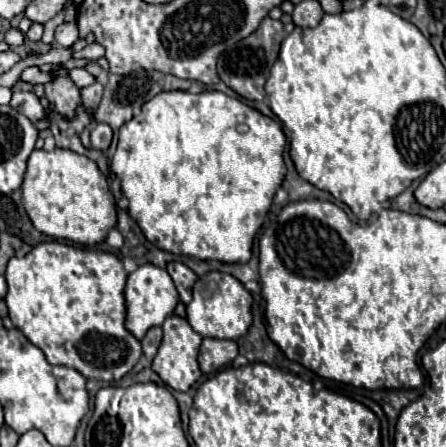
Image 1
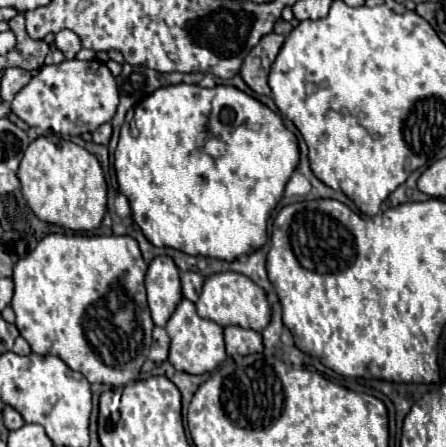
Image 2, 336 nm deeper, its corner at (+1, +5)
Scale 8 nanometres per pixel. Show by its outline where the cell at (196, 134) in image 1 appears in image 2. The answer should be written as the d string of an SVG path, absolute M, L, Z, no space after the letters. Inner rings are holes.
M178 83L178 85L160 87L156 93L152 93L148 99L144 99L140 105L136 105L126 115L114 157L116 157L114 169L116 169L120 193L124 193L128 197L130 207L132 207L132 217L150 243L154 243L156 247L172 247L172 249L178 249L178 251L188 253L188 255L204 255L204 257L234 261L240 255L254 253L256 249L260 249L268 241L268 233L266 233L268 227L266 225L268 225L270 213L278 205L278 201L282 199L284 185L288 183L290 175L294 173L298 159L300 159L300 153L298 153L298 139L292 131L286 129L282 117L278 113L270 111L258 99L242 93L240 89L231 85L216 85L214 89L202 89L198 85Z

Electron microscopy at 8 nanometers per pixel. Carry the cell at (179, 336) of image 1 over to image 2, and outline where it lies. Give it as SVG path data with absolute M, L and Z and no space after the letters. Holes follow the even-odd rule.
M182 299L172 317L166 323L166 331L170 335L170 355L168 361L176 371L184 371L190 375L202 375L214 371L226 357L224 351L224 339L222 339L222 327L214 321L202 319L196 313L196 307L192 301Z

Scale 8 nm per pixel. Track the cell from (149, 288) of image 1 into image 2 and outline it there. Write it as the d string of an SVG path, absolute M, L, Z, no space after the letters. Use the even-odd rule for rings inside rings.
M166 255L154 257L146 271L146 295L148 295L148 307L152 313L152 321L158 327L164 327L170 315L174 313L176 305L182 299L180 293L180 277L178 267L174 261Z

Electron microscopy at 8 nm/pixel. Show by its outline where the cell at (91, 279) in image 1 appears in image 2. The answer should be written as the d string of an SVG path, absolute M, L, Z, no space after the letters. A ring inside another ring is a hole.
M60 233L46 235L38 243L38 247L29 251L14 265L14 275L12 275L14 297L12 297L10 305L16 313L16 327L18 327L20 335L28 341L28 345L34 353L60 357L72 371L82 373L90 383L106 383L106 385L114 385L114 387L124 387L128 381L132 381L138 375L142 363L148 357L148 349L150 349L150 343L152 343L154 323L150 319L148 303L146 303L146 297L144 297L144 273L146 273L146 263L140 255L136 239L132 239L132 237L116 237L116 235L92 235L92 237L88 237L88 235L60 235Z

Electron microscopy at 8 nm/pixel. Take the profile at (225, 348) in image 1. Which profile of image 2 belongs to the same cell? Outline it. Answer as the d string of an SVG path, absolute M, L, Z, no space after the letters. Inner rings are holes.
M224 327L224 341L228 355L248 355L262 351L262 335L254 329Z

